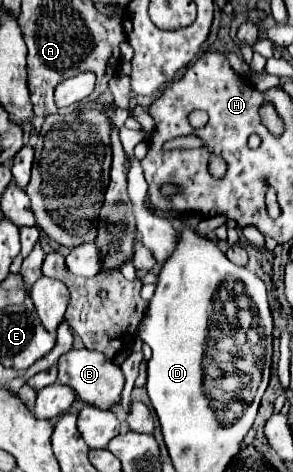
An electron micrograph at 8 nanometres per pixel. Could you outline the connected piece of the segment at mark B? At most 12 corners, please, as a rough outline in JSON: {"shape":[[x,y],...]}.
{"shape":[[72,349],[58,381],[98,409],[120,401],[124,375],[102,353]]}

